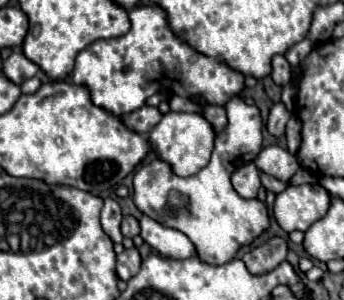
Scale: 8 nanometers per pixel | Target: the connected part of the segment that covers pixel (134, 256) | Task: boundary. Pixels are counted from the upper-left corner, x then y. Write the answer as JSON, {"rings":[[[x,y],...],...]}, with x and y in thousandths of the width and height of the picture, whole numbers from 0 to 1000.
{"rings":[[[398,827],[358,833],[358,840],[340,853],[340,920],[346,920],[352,933],[363,933],[363,940],[404,907],[404,887],[410,887],[410,860],[404,860]]]}

